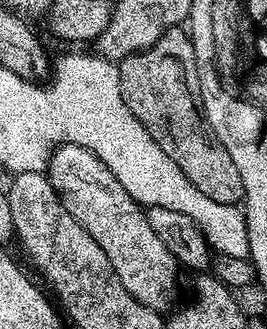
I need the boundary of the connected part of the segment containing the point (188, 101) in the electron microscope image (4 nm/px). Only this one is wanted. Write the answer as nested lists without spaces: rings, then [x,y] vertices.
[[[180,26],[166,30],[166,34],[146,50],[119,61],[122,102],[130,106],[130,114],[146,126],[146,134],[162,146],[166,155],[174,158],[174,166],[178,166],[206,198],[239,205],[244,198],[242,174],[238,174],[234,158],[226,154],[225,141],[216,136],[206,122],[192,37],[184,30]]]

